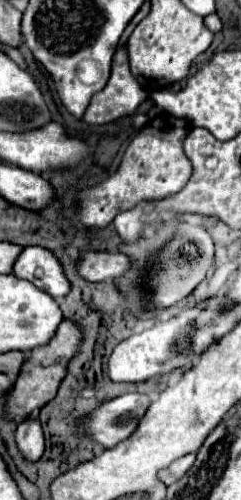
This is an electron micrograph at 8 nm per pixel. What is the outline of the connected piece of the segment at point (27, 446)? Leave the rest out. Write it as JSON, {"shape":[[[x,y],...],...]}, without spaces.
{"shape":[[[36,415],[26,417],[26,421],[20,421],[16,429],[16,443],[28,461],[38,461],[42,457],[44,435],[42,435],[42,425]]]}

